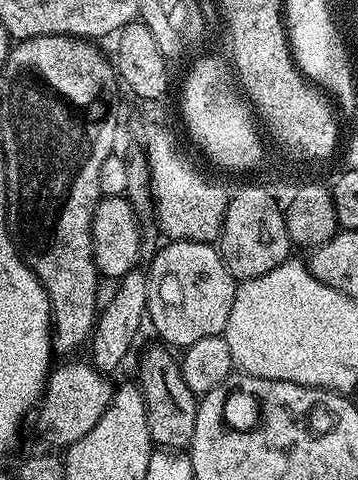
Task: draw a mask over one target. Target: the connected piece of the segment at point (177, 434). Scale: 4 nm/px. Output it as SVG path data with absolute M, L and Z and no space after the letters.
M157 347L143 354L136 377L146 403L150 438L159 449L186 450L192 442L192 430L196 428L198 400L196 394L188 390L188 382L184 382L179 361L173 356L175 353L169 347Z

